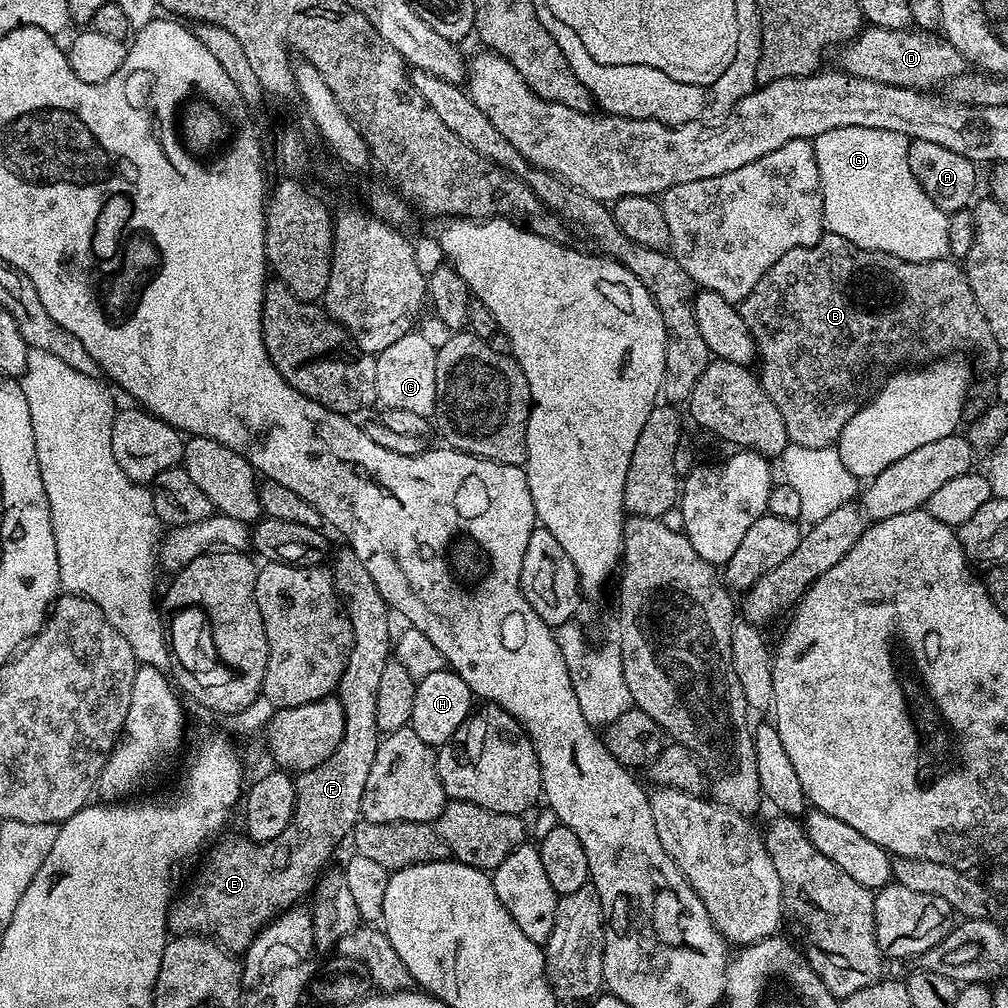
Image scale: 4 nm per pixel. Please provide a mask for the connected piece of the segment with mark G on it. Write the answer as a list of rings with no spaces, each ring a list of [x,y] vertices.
[[[842,126],[815,137],[812,149],[818,162],[820,189],[824,195],[824,226],[827,231],[854,242],[859,248],[889,252],[910,262],[942,260],[949,255],[947,226],[950,216],[930,202],[926,190],[922,190],[914,174],[910,174],[909,143],[909,137],[894,130],[870,126]]]

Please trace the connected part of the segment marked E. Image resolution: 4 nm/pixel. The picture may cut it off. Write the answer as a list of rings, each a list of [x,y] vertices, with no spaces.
[[[300,824],[296,828],[286,826],[288,836],[279,836],[266,842],[257,844],[248,839],[247,835],[228,836],[225,840],[217,839],[207,849],[208,857],[196,876],[196,881],[188,888],[184,897],[177,899],[168,909],[168,930],[173,937],[202,936],[215,940],[221,948],[232,954],[243,954],[254,942],[256,933],[275,920],[281,912],[293,907],[297,902],[309,895],[313,887],[313,877],[306,874],[304,864],[304,832],[300,832]]]

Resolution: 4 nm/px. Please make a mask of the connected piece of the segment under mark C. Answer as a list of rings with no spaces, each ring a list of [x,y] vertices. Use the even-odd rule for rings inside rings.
[[[419,330],[407,332],[398,342],[386,346],[376,356],[376,369],[378,370],[378,390],[376,399],[384,408],[394,410],[410,410],[414,414],[422,414],[425,418],[435,417],[436,414],[436,350],[437,345],[431,344]]]

